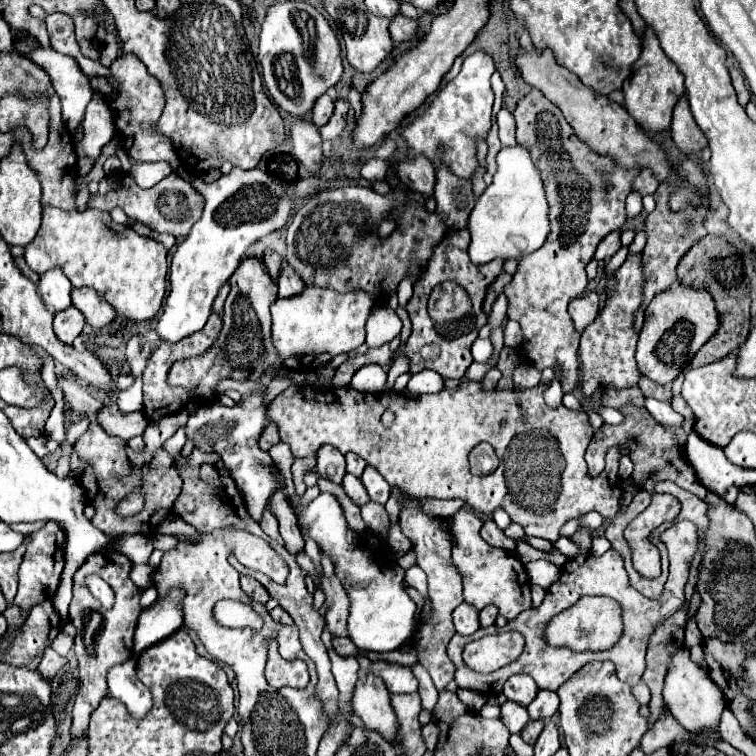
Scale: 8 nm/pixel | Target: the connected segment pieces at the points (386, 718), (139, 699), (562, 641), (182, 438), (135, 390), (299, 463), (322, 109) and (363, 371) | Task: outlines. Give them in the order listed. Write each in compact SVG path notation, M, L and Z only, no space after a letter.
M369 673L357 681L351 703L355 715L359 715L369 729L383 733L383 737L389 739L389 743L395 743L399 723L391 707L389 695L391 693L387 691L385 683Z
M135 657L107 671L107 687L109 687L109 695L125 703L129 713L135 717L143 717L147 709L151 709L153 705L149 689L135 675Z
M581 597L573 607L559 613L545 627L544 635L547 641L555 647L571 647L573 651L603 651L613 647L621 633L621 607L609 597Z
M185 426L180 427L176 433L168 439L163 448L170 453L174 458L180 453L183 448L183 445L186 443L187 437L185 433Z
M141 375L135 377L133 385L125 391L117 393L117 407L123 413L133 413L133 411L141 411L143 409L143 393L141 393Z
M305 457L295 459L292 467L292 478L295 485L296 494L303 496L307 490L307 486L304 483L305 474L312 470L316 466L316 457Z
M321 95L321 97L317 99L315 107L313 107L313 123L315 123L317 127L323 127L323 125L331 119L333 109L335 109L333 99L331 99L329 95Z
M379 365L361 367L355 373L351 387L355 387L357 391L379 391Z

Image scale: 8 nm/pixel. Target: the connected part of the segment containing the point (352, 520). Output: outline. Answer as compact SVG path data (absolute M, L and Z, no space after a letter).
M319 477L319 489L321 491L327 491L327 493L331 493L331 495L335 495L337 497L337 501L341 503L341 507L343 507L343 511L345 511L345 517L347 517L347 523L349 523L349 527L353 527L353 531L357 531L359 535L365 535L365 533L369 533L369 529L367 529L367 525L365 525L365 521L361 519L361 513L359 513L359 507L347 497L347 493L343 491L343 487L341 485L335 485L335 483L331 483L329 479L323 479L323 477Z

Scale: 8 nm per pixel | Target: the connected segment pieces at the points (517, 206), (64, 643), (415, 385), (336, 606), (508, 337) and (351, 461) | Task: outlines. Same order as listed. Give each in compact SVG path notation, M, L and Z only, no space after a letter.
M521 145L503 147L497 155L497 165L499 169L493 177L493 183L477 199L467 225L471 233L469 257L475 265L483 265L493 259L519 261L523 255L539 249L549 233L549 207L545 199L545 189L529 151Z
M60 631L57 637L53 640L51 647L56 650L60 656L65 657L69 653L69 650L71 650L73 644L74 637Z
M421 371L421 373L413 375L407 384L407 390L415 395L437 393L443 387L445 387L445 381L435 371Z
M323 577L321 587L325 591L325 599L329 605L329 611L325 615L327 629L331 637L347 637L347 617L349 617L349 597L345 589L341 587L339 579L333 577Z
M507 321L505 329L503 329L503 335L505 335L505 345L513 347L513 349L521 343L521 337L523 337L521 327L519 327L517 321Z
M347 453L345 459L347 459L347 473L351 473L355 477L361 477L367 463L363 459L359 459L359 455L355 455L355 453Z

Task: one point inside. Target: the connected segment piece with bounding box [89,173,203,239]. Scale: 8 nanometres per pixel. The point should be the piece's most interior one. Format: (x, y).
(171, 206)

